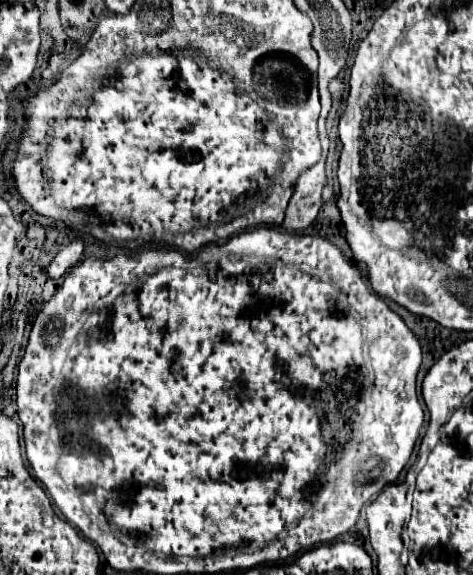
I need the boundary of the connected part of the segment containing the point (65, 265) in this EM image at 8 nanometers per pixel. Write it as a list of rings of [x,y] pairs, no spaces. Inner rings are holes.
[[[81,240],[69,242],[69,244],[55,256],[55,260],[49,264],[47,276],[49,276],[51,280],[63,278],[63,276],[81,260],[81,254],[83,254],[83,242],[81,242]]]

